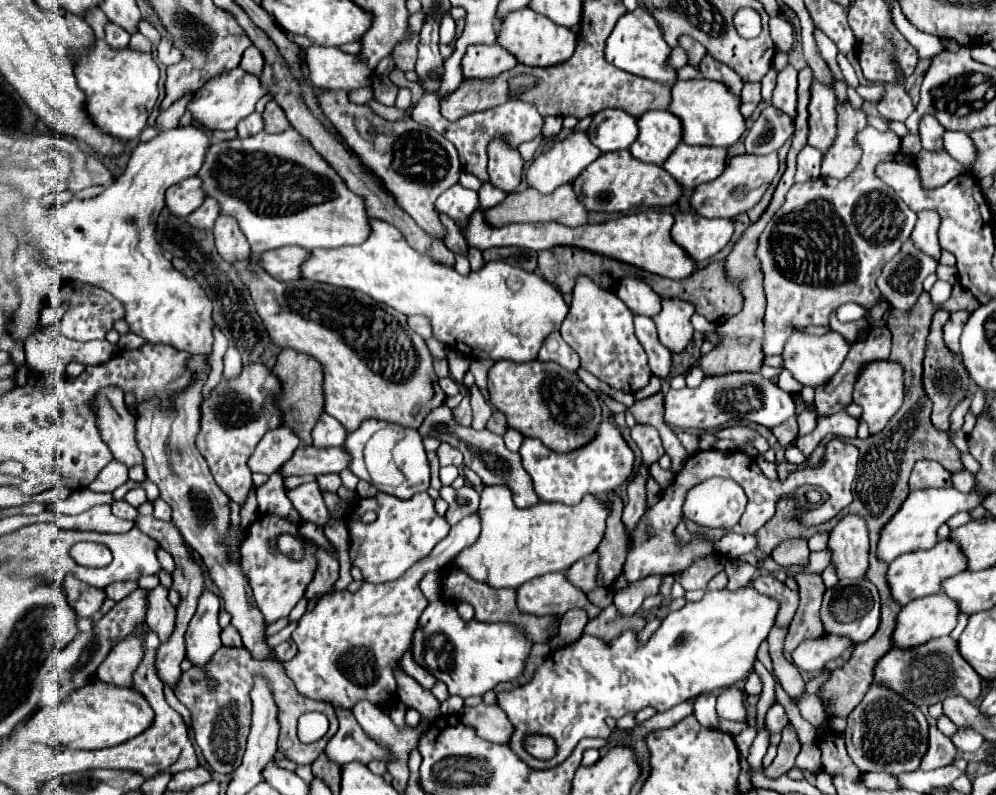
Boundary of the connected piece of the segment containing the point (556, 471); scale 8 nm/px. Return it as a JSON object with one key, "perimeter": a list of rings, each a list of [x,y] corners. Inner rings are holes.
{"perimeter":[[[603,422],[595,440],[587,446],[569,452],[569,454],[555,454],[543,446],[543,442],[535,438],[525,438],[521,450],[523,468],[533,478],[535,492],[545,502],[563,502],[563,504],[579,504],[585,494],[593,494],[601,498],[605,492],[619,488],[625,480],[631,478],[635,456],[627,442],[623,440],[617,426]]]}

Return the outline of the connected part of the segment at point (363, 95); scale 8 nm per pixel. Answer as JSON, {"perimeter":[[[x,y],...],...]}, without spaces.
{"perimeter":[[[369,87],[359,88],[348,93],[349,100],[357,105],[366,104],[373,97],[373,90]]]}

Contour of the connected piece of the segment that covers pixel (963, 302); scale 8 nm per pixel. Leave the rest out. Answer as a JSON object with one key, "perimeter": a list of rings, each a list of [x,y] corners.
{"perimeter":[[[963,290],[963,292],[951,292],[951,298],[939,308],[945,308],[949,312],[953,312],[953,310],[969,310],[969,312],[973,312],[977,306],[979,306],[979,302],[971,296],[971,292],[967,294],[967,290]]]}

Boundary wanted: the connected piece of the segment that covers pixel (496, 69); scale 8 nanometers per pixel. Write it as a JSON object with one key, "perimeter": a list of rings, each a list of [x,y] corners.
{"perimeter":[[[473,44],[461,58],[463,78],[497,78],[517,66],[517,58],[499,44]]]}

